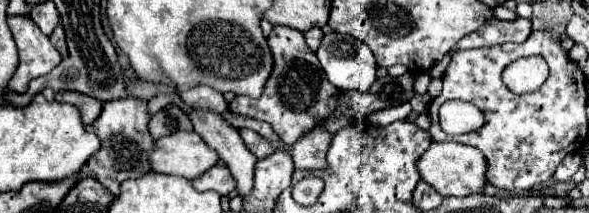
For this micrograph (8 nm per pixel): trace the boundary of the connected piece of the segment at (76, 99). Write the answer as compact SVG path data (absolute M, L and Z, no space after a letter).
M57 91L55 99L61 101L61 103L75 105L81 111L81 123L83 125L91 125L99 117L101 107L103 107L97 99L83 95L83 93L73 93L73 91Z

